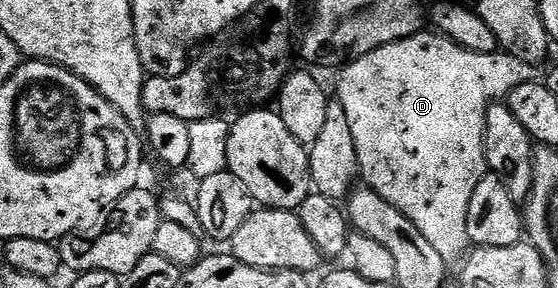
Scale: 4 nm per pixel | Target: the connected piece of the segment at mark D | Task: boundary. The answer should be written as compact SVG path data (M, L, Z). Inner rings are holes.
M419 30L415 36L409 36L403 40L392 42L388 46L380 46L368 54L364 54L359 60L351 60L337 73L338 76L338 96L337 103L344 106L344 114L348 114L348 127L352 130L352 139L356 142L356 158L358 159L358 170L361 179L369 187L374 188L382 198L388 201L400 214L428 238L428 243L439 252L440 258L447 262L458 262L467 255L471 247L468 238L468 202L472 202L472 194L476 186L488 175L488 165L486 162L486 112L490 105L495 103L499 98L505 98L516 86L524 82L535 79L535 65L522 61L516 56L510 56L509 53L499 50L492 54L476 54L472 50L464 50L456 42L452 42L447 36L439 34L437 31Z

